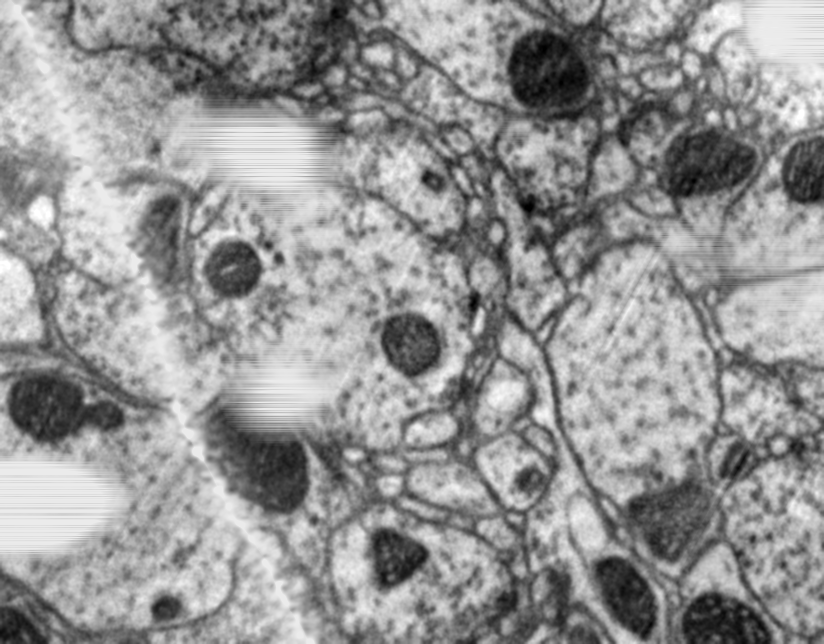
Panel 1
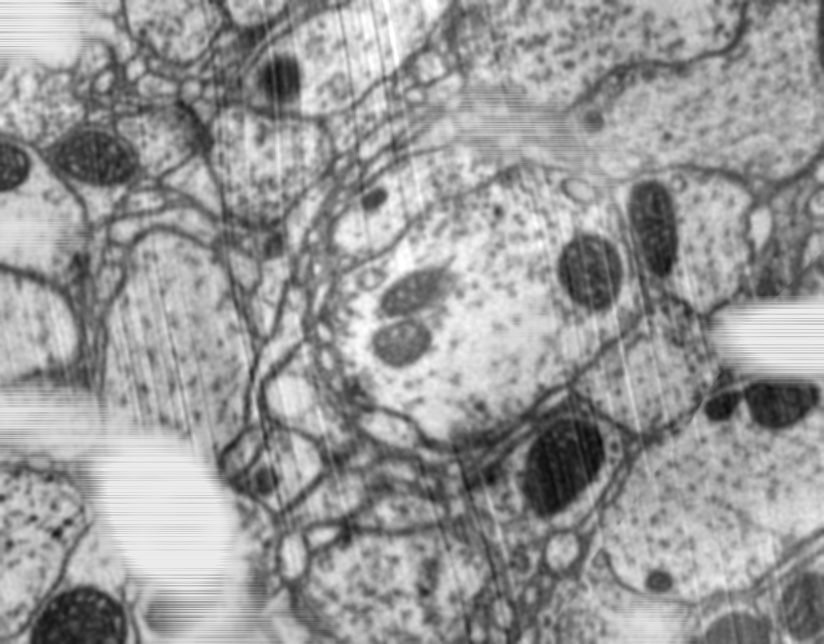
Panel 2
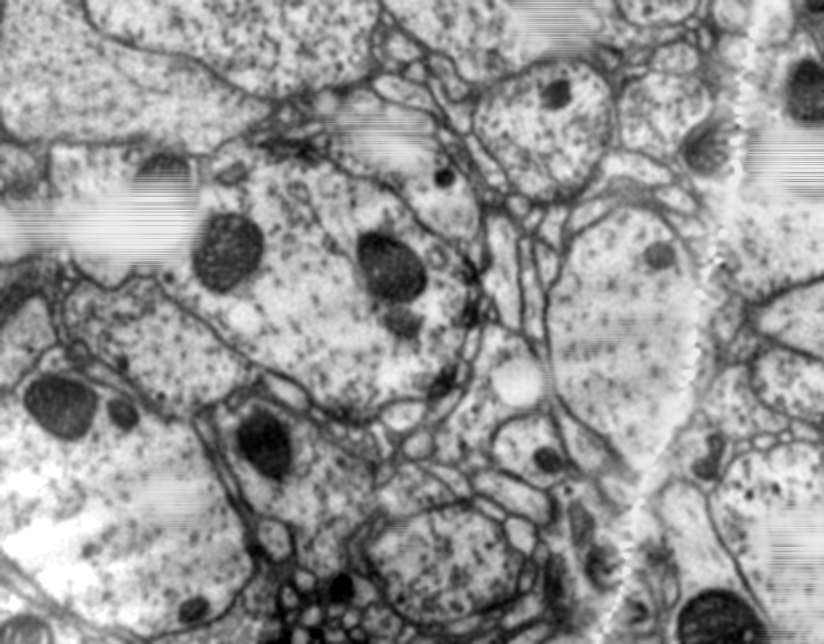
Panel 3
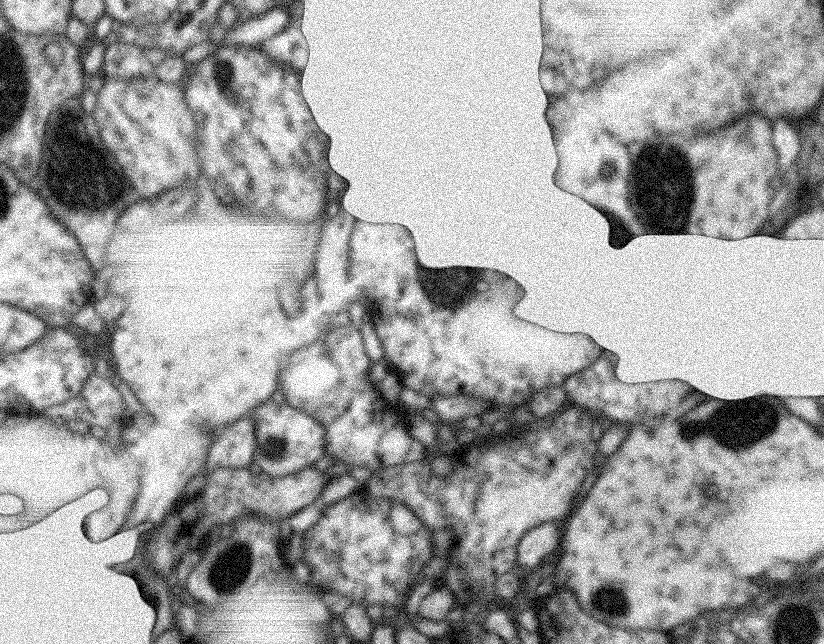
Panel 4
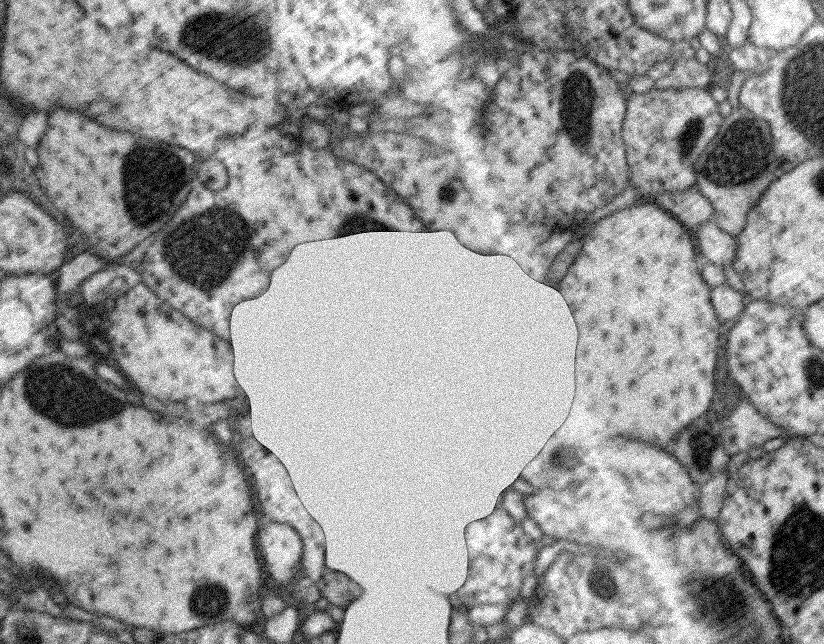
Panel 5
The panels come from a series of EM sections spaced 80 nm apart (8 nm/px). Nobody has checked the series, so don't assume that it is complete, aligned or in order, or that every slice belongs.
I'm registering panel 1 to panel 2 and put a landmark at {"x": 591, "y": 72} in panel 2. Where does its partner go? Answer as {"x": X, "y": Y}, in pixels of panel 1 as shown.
{"x": 225, "y": 69}

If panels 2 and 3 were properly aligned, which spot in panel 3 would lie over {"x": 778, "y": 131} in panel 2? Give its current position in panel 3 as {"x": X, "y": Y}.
{"x": 35, "y": 110}

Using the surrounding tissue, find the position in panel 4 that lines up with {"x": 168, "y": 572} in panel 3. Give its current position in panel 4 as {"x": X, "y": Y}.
{"x": 651, "y": 567}

